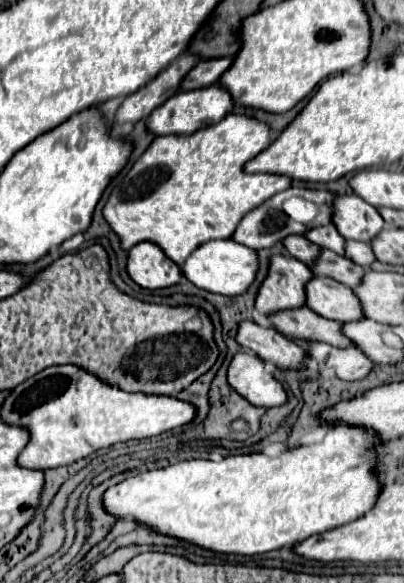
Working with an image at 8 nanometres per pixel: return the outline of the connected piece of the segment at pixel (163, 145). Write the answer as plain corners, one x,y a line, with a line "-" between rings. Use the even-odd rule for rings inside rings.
231,113
217,125
199,129
191,135
155,137
141,159
137,159
133,167
117,179
117,183
113,181
103,215
111,229
121,237
121,247
125,251
141,241
151,241
157,243
167,255
171,255
177,265
183,265
201,243
207,243
211,239
229,239
249,211
265,203
275,193
285,191
293,185
293,179
287,175
245,173
245,163
265,151
265,147
271,143
271,127
255,117
241,113

